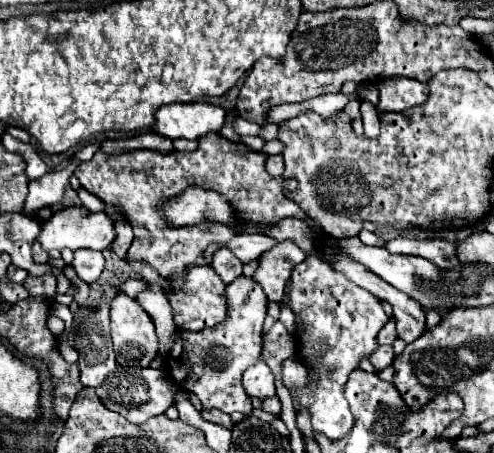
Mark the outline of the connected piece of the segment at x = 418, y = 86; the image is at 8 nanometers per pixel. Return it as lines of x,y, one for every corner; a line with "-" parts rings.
386,78
378,84
380,100
376,110
384,112
402,112
416,104
422,104
428,98
428,86
410,78

